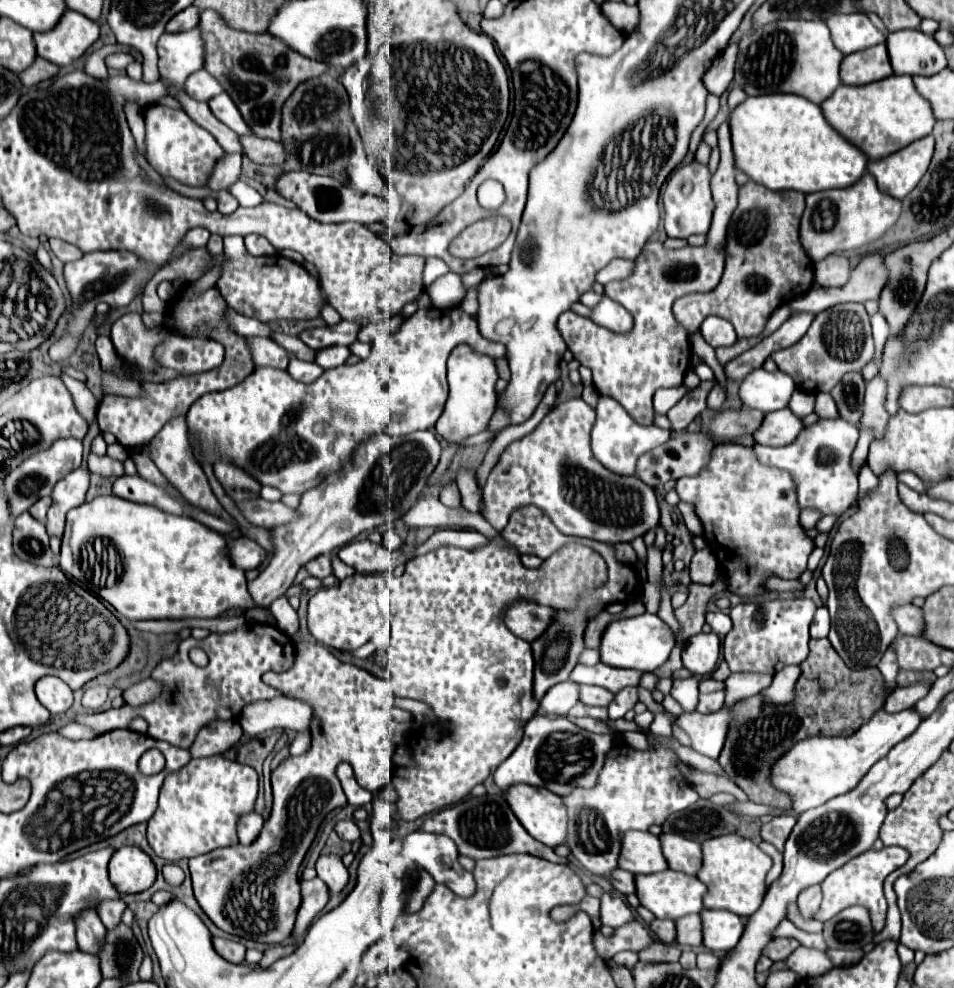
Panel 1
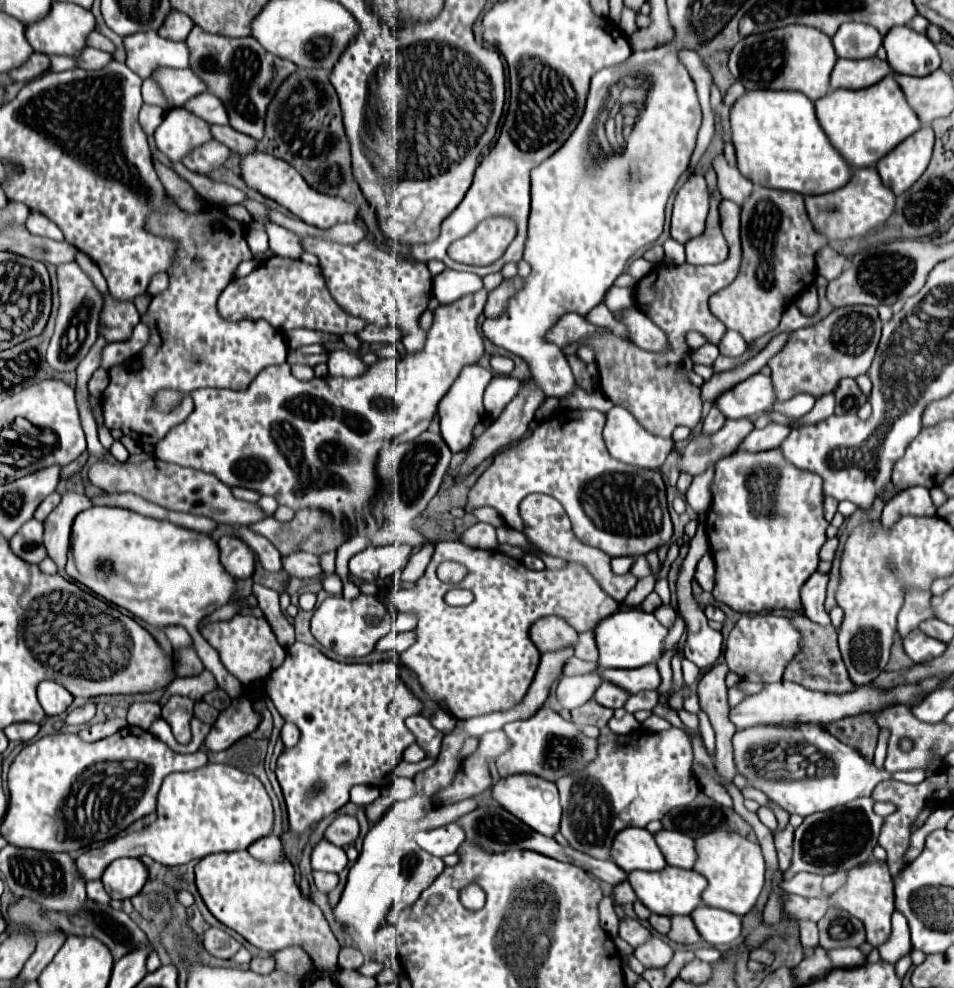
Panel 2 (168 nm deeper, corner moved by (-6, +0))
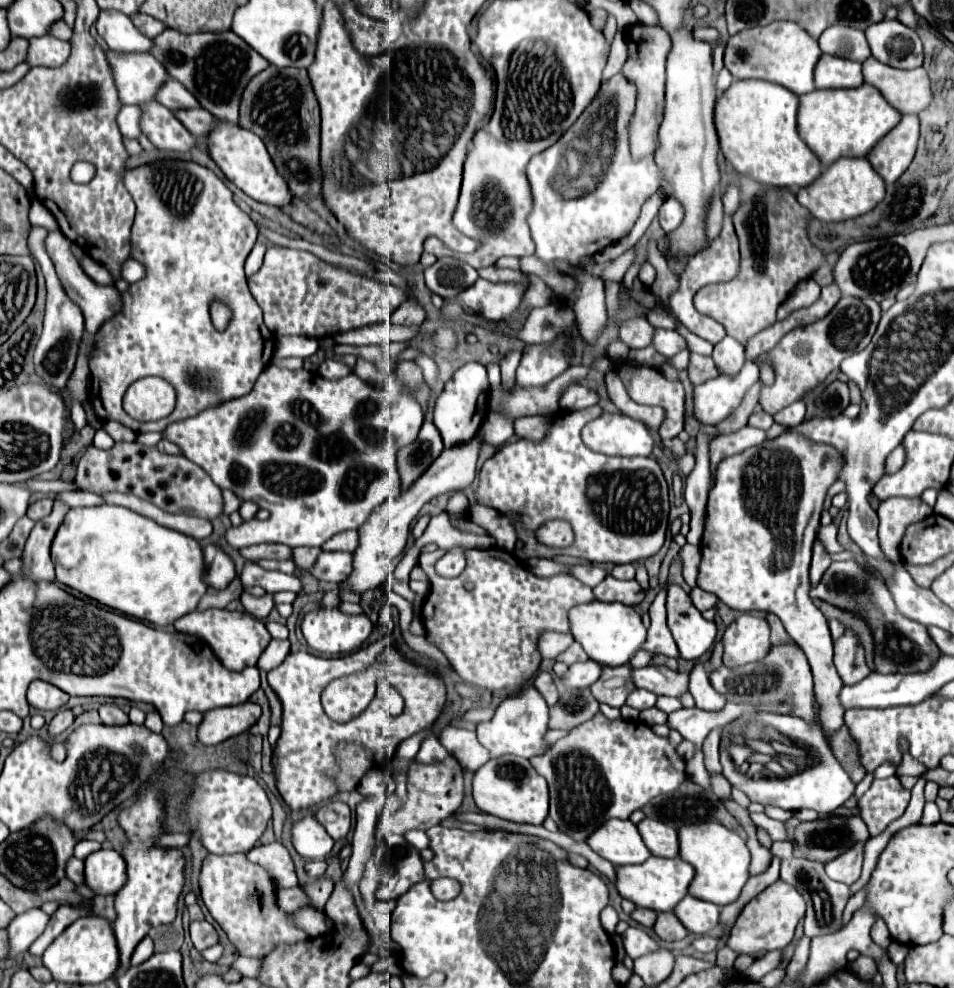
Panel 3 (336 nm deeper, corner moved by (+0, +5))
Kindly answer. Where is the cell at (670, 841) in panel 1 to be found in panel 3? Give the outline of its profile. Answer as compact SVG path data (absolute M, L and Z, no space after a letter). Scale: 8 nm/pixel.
M644 818L638 824L638 832L652 856L664 856L664 858L678 856L678 834L674 828L666 826L660 820Z

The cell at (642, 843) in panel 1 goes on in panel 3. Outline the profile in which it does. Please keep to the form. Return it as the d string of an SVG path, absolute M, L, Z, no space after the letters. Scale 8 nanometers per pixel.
M612 818L604 822L588 836L586 844L614 866L642 864L648 856L652 856L644 846L638 828L630 820Z

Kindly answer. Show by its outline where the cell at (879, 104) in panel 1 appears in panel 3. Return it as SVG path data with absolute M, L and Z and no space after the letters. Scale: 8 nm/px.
M862 84L850 90L814 90L800 96L798 106L798 132L810 150L820 158L820 164L828 168L838 158L866 156L872 146L884 138L900 122L900 112L880 96L874 86Z

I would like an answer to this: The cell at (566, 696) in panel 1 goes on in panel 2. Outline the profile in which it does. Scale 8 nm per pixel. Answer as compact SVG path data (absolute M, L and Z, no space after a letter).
M598 673L562 677L558 683L558 689L556 689L556 699L558 699L560 707L572 711L572 709L584 705L594 695L594 691L598 689L600 683L602 683L602 679Z

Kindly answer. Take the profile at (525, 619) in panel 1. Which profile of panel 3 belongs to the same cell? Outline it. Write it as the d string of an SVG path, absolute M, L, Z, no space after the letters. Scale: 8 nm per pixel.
M546 632L546 634L542 634L538 646L540 646L540 654L542 654L542 658L556 658L556 656L562 654L572 642L574 642L572 634Z

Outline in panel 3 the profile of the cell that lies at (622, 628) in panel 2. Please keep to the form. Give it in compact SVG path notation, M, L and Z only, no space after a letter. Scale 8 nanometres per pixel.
M592 600L588 604L574 606L574 610L568 612L568 620L570 634L574 636L574 640L584 648L584 652L592 660L600 662L602 666L628 664L646 640L646 628L642 624L642 618L634 612L632 606L624 606L620 602Z

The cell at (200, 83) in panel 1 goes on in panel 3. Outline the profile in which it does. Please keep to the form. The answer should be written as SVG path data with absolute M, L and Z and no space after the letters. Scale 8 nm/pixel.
M106 50L106 58L108 58L108 66L112 70L112 76L114 76L118 100L122 104L140 104L140 102L154 100L156 90L168 78L168 74L164 74L164 66L160 66L160 62L156 62L156 58L152 58L150 54L144 54L144 52L128 54L128 52Z

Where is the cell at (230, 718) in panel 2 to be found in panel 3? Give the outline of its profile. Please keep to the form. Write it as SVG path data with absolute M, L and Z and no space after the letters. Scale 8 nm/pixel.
M244 702L228 708L208 710L198 726L198 740L206 746L220 744L232 736L246 732L260 718L260 706Z

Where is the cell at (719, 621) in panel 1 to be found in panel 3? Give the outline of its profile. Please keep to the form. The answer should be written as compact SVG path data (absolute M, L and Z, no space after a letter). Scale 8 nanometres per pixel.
M692 588L690 600L692 600L692 604L694 604L700 612L704 612L704 610L708 610L708 608L714 608L714 604L718 602L718 600L714 598L714 594L704 592L702 588Z

